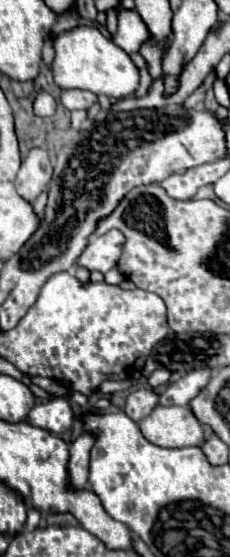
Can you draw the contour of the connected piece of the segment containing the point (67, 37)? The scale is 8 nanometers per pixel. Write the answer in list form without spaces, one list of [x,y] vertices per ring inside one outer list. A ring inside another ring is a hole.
[[[77,26],[69,32],[61,32],[55,40],[55,60],[51,64],[53,80],[59,88],[79,88],[95,94],[105,94],[109,98],[127,98],[139,86],[139,68],[133,64],[129,54],[105,38],[93,26]]]

